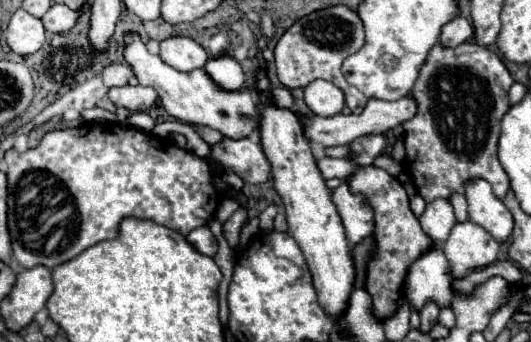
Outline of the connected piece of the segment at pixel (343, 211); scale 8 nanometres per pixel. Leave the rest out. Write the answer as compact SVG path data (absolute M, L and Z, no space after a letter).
M342 181L332 191L332 201L342 217L346 239L350 245L360 243L364 237L372 235L374 229L374 211L368 205L368 199L360 193L352 193L348 187L348 181Z

